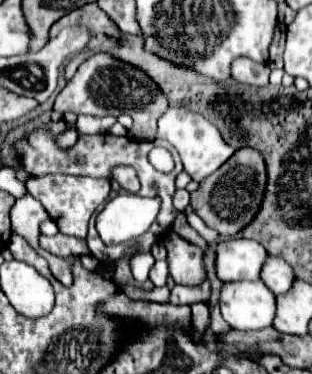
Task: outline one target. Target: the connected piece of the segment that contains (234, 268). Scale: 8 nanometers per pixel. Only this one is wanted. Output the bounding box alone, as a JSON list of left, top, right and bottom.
[215,238,267,282]

